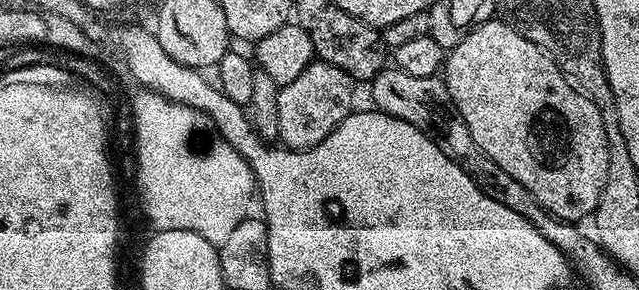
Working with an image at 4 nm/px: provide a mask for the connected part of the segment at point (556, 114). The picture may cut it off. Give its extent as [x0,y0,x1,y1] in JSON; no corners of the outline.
[444,20,608,224]

